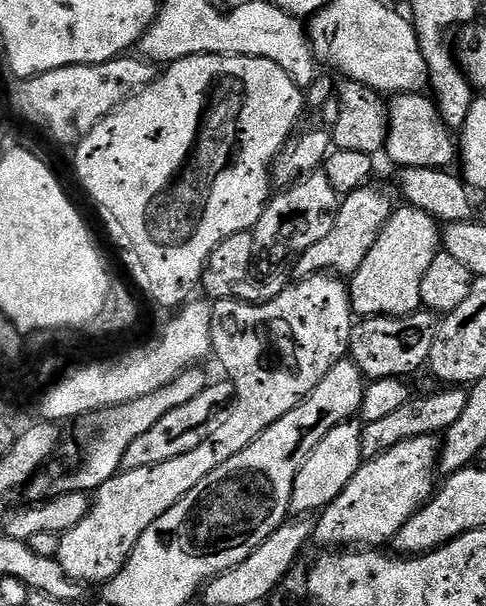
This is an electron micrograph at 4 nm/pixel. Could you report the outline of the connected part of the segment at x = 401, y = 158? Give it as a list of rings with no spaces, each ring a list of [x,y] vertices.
[[[420,91],[403,92],[388,101],[389,133],[385,139],[384,155],[389,155],[402,168],[443,168],[456,161],[459,148],[454,133],[441,120],[436,103]]]

